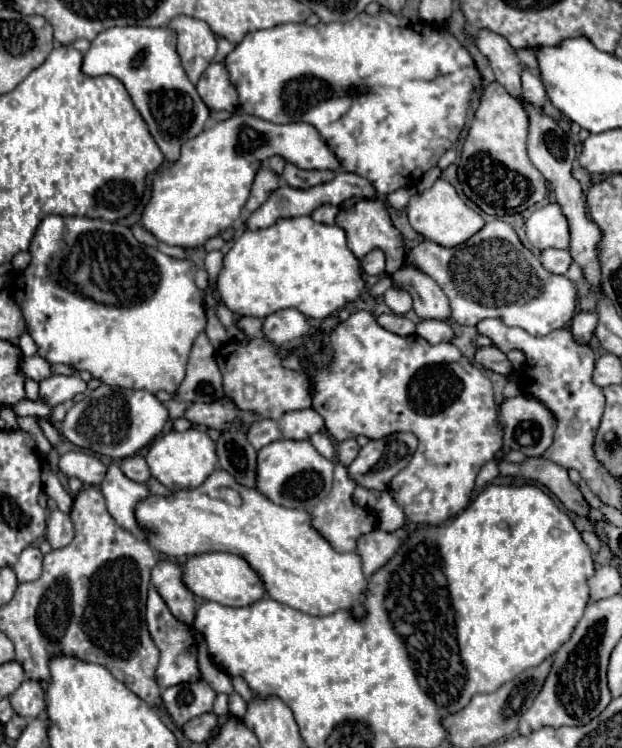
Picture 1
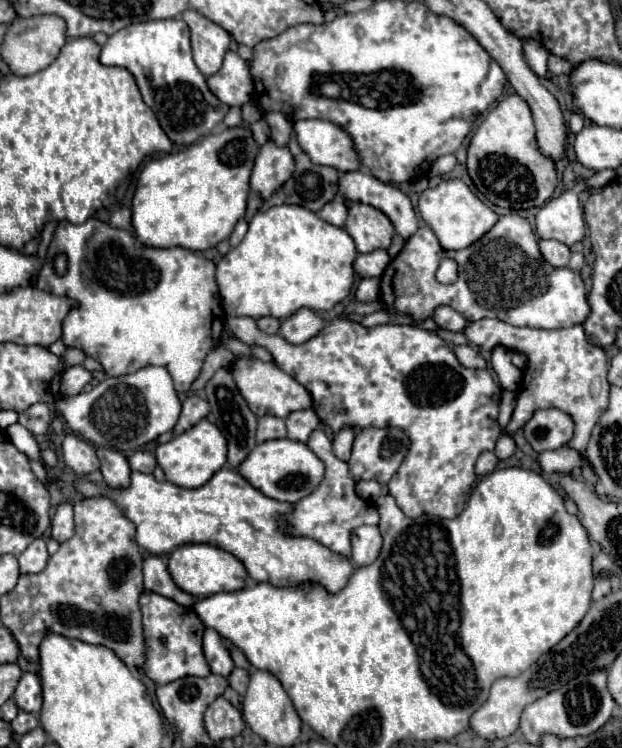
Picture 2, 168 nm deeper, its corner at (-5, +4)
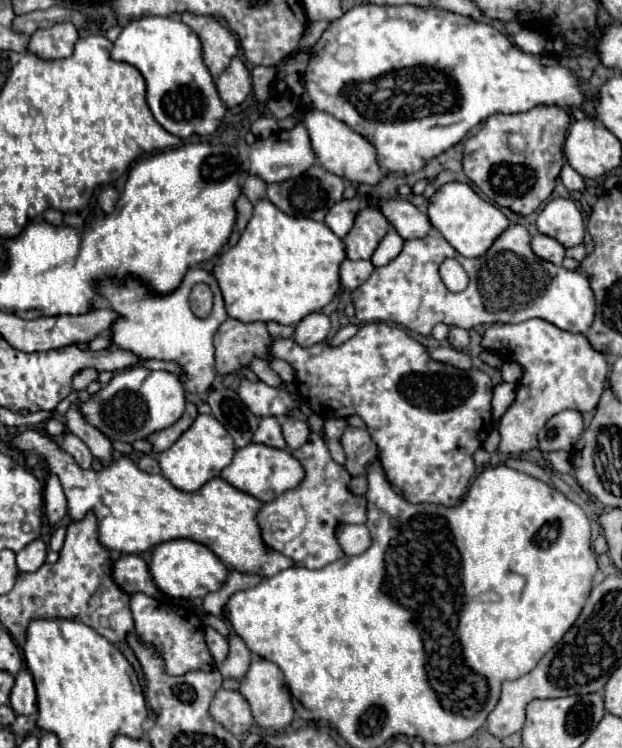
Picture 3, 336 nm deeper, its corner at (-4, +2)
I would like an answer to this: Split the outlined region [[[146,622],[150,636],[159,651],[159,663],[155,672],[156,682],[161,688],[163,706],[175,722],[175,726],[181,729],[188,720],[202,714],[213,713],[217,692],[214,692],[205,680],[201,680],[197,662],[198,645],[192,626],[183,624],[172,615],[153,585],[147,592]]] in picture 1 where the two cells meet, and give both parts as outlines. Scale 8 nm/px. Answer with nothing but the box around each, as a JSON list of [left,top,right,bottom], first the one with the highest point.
[[146,585,201,689],[161,679,217,729]]

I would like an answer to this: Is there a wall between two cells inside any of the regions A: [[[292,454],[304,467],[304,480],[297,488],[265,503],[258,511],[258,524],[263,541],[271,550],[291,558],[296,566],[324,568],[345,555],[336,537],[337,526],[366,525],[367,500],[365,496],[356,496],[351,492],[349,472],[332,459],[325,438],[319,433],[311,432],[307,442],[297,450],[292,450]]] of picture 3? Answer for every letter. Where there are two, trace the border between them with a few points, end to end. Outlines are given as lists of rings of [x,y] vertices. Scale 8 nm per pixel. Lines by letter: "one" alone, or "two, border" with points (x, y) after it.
A: one

